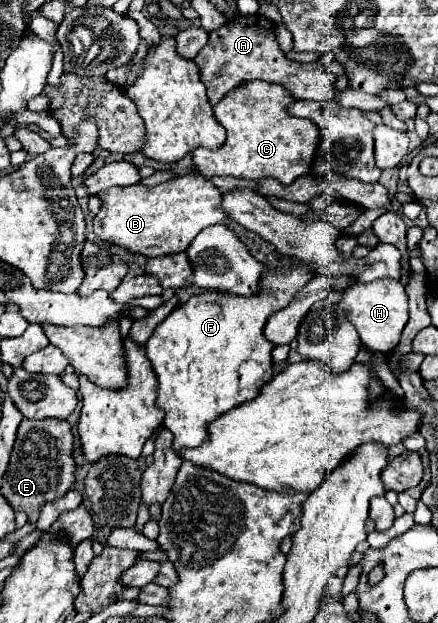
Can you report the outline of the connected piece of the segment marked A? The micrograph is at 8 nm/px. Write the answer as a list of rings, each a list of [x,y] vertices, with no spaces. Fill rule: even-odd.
[[[238,16],[228,20],[222,28],[210,32],[208,44],[198,52],[194,62],[200,68],[200,78],[208,88],[208,100],[214,106],[226,92],[246,80],[266,80],[284,86],[296,100],[332,100],[334,76],[324,70],[320,62],[294,62],[280,50],[274,24],[264,16]]]

